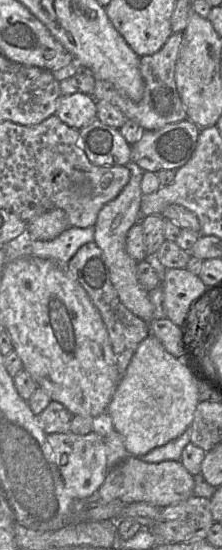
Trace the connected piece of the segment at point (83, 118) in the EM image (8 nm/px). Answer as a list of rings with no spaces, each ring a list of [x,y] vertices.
[[[84,93],[61,95],[55,114],[62,122],[79,130],[97,119],[96,100]]]

